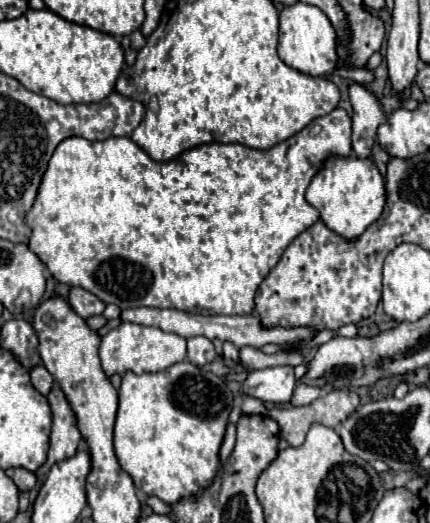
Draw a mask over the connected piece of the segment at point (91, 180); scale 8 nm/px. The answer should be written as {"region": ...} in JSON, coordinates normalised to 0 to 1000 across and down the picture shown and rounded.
{"region":[[[781,205],[772,216],[740,224],[716,243],[707,243],[698,254],[679,258],[674,266],[619,285],[595,289],[567,277],[521,277],[521,273],[493,273],[493,277],[460,277],[419,300],[363,312],[353,308],[302,262],[256,262],[247,270],[195,270],[191,262],[163,262],[158,270],[144,270],[130,281],[130,293],[121,296],[121,308],[112,308],[112,323],[102,331],[102,346],[93,354],[93,369],[65,407],[65,430],[74,438],[70,453],[70,476],[102,499],[112,518],[126,526],[130,537],[191,549],[223,568],[233,568],[242,579],[270,579],[279,591],[302,587],[372,587],[372,591],[414,591],[433,598],[502,598],[502,602],[577,602],[591,595],[591,564],[614,530],[637,514],[637,507],[651,499],[660,476],[716,434],[726,434],[740,423],[735,400],[712,388],[707,369],[730,335],[749,323],[753,308],[767,300],[814,300],[819,277],[814,277],[814,220]]]}

